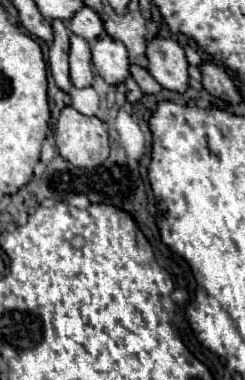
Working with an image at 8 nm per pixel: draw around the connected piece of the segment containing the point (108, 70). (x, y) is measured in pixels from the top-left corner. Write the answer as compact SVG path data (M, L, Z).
M100 37L92 45L92 61L96 67L96 73L108 83L108 85L122 85L126 77L130 77L130 61L128 61L128 49L114 41L112 37Z

